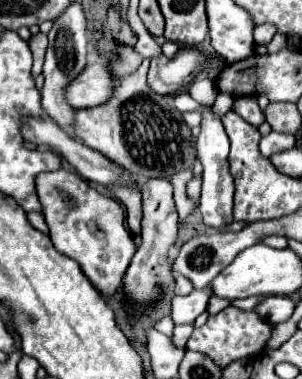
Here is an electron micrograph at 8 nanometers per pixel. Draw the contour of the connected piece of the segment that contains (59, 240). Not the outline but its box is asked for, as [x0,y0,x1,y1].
[37,171,137,297]

